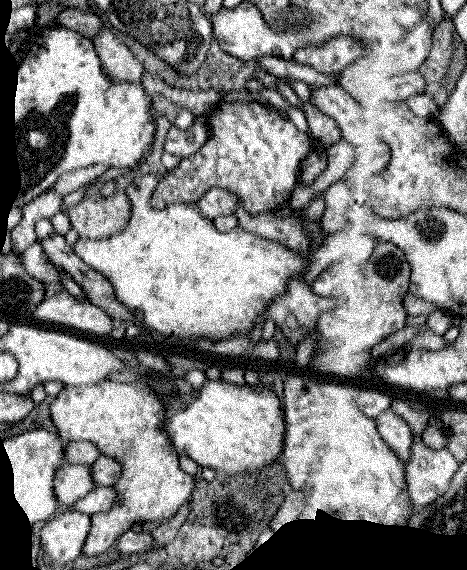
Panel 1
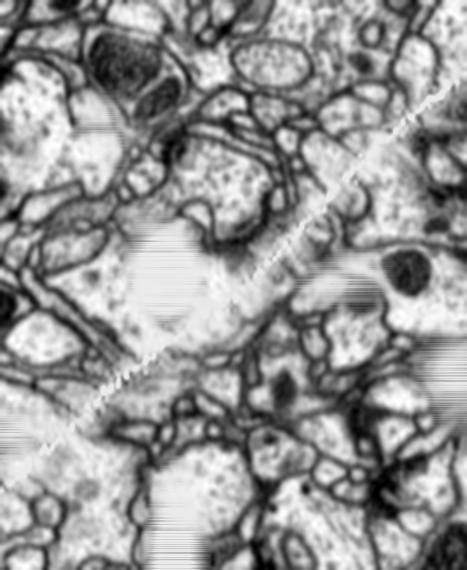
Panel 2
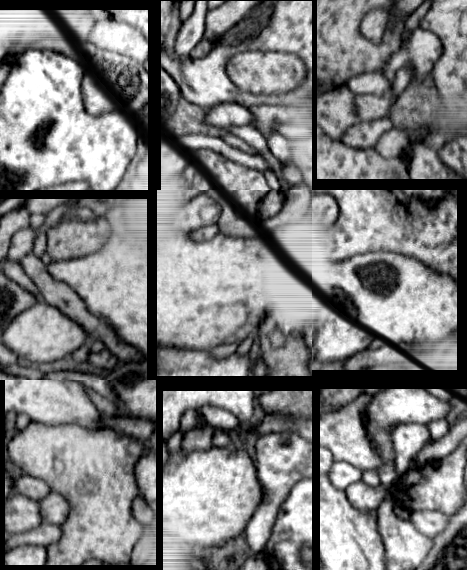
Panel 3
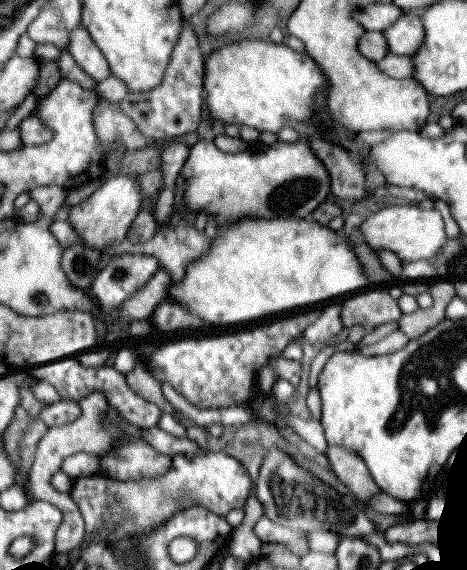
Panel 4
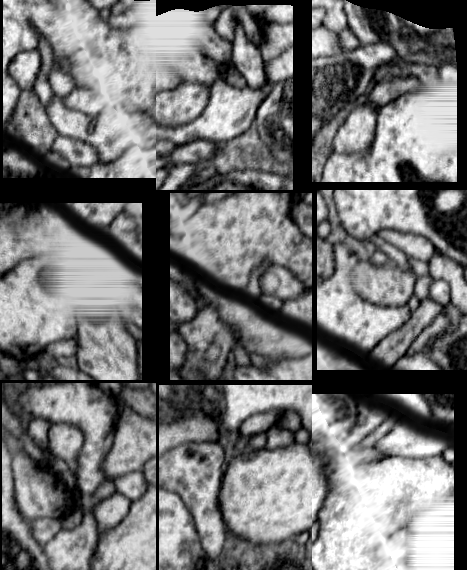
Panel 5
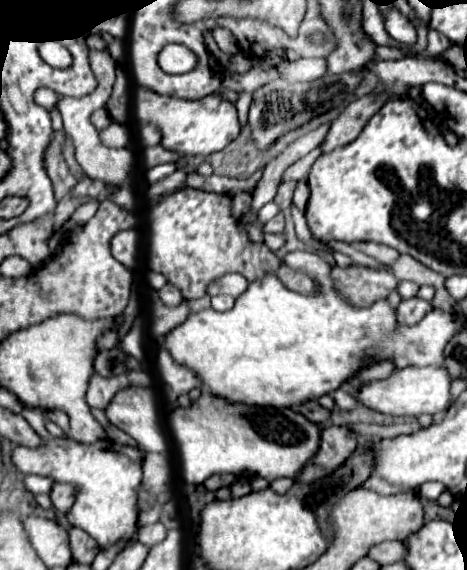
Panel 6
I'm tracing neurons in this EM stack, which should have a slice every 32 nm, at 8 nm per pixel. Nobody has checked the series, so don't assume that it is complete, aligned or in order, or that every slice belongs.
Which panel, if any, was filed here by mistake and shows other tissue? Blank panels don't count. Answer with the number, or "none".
none

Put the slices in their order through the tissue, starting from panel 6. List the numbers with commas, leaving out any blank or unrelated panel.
6, 4, 1, 5, 3, 2

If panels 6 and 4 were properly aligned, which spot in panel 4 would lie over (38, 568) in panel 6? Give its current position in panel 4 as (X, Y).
(4, 54)

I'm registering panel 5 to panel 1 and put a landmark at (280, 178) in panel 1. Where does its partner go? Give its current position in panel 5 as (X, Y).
(212, 258)

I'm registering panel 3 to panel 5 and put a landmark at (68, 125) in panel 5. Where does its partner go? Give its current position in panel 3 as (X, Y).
(379, 108)

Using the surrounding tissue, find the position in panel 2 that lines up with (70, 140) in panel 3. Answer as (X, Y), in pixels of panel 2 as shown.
(60, 149)

